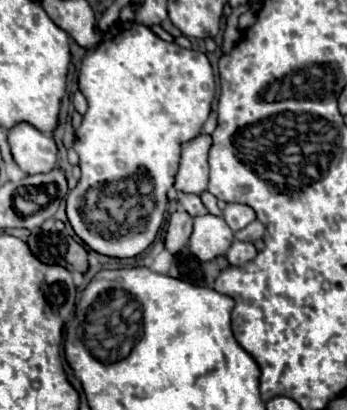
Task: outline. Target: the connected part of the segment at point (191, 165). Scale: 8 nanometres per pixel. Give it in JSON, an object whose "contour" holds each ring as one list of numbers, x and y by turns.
{"contour":[[200,133,192,141,182,143,180,169,176,175,176,189,184,193,200,195,208,187,208,151,212,147,212,135]]}

